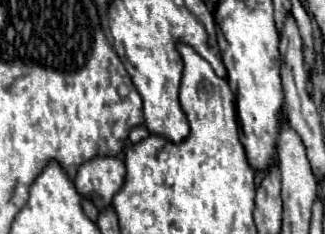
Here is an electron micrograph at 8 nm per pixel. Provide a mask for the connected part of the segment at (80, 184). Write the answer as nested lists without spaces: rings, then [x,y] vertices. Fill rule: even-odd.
[[[96,155],[86,161],[76,173],[76,189],[94,201],[98,209],[108,207],[112,203],[114,193],[122,187],[126,175],[126,167],[118,157]]]

